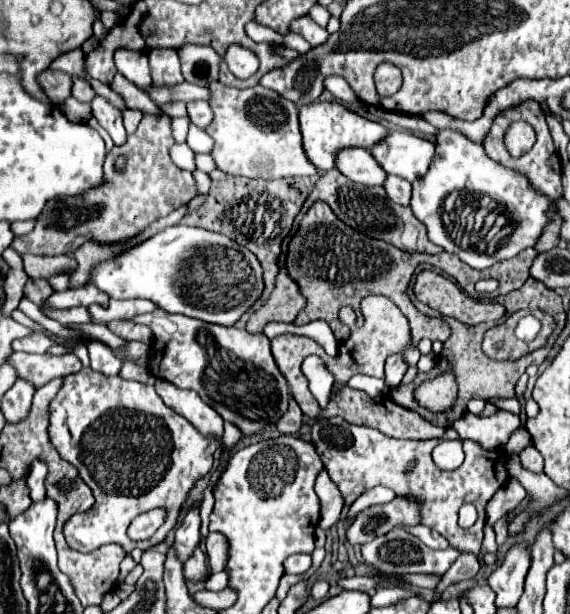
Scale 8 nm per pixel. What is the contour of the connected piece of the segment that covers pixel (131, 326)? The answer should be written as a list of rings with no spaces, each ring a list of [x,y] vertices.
[[[110,321],[108,323],[110,331],[128,339],[128,341],[142,341],[142,343],[152,343],[152,331],[146,325],[134,323],[134,321]]]

